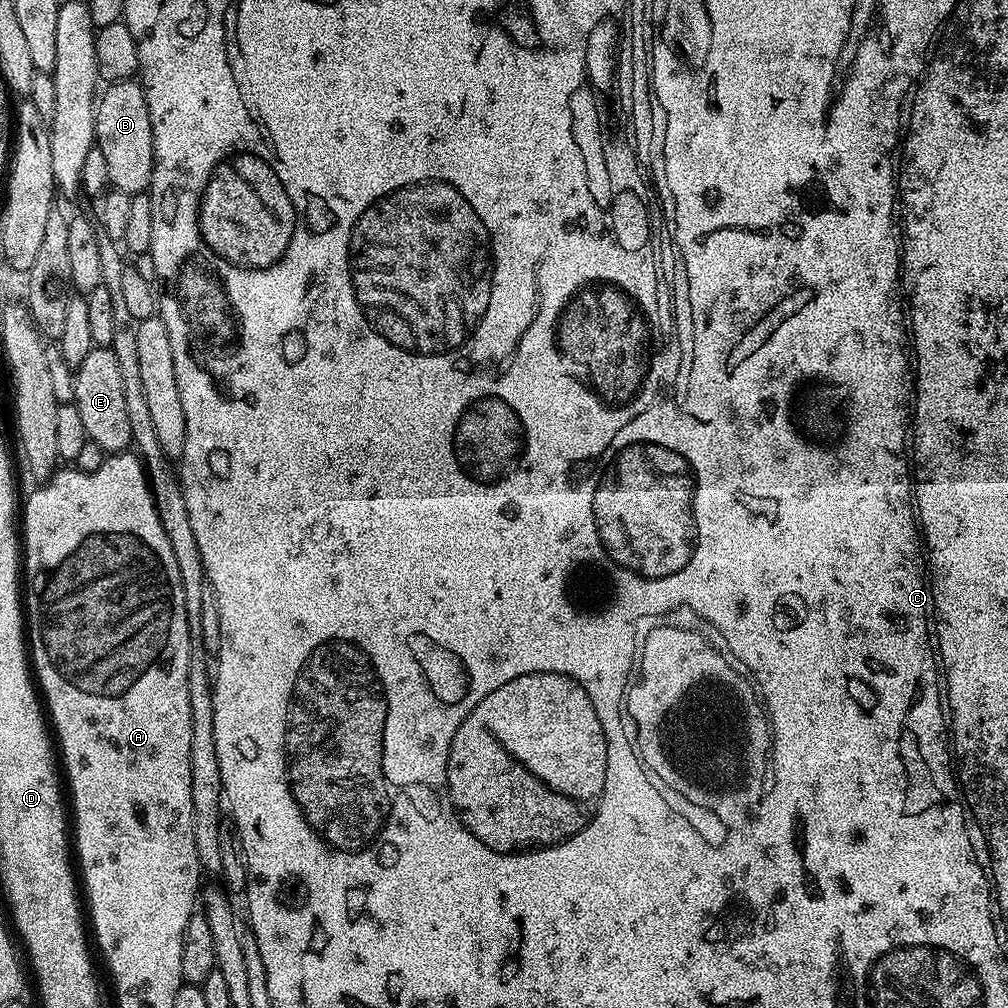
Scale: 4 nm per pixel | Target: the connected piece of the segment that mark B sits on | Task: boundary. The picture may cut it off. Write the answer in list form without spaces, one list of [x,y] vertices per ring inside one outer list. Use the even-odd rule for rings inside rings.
[[[135,79],[117,80],[101,91],[96,104],[96,143],[95,147],[102,150],[106,158],[106,174],[109,185],[118,191],[129,194],[144,194],[149,191],[154,170],[154,134],[150,122],[150,110],[146,102],[143,83]]]

